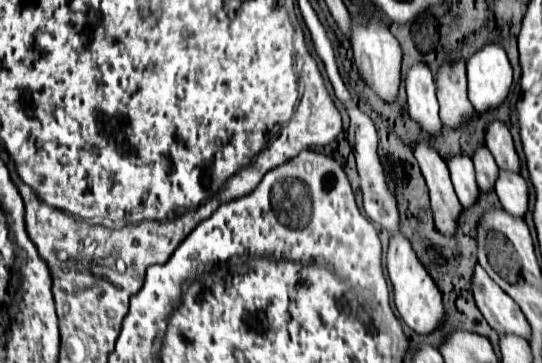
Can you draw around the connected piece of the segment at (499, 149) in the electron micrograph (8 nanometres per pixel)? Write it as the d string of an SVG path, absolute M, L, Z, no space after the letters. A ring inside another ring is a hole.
M493 120L487 128L485 128L485 144L491 150L495 162L499 168L507 168L507 170L515 170L519 172L519 156L513 148L513 138L509 128L499 122Z

